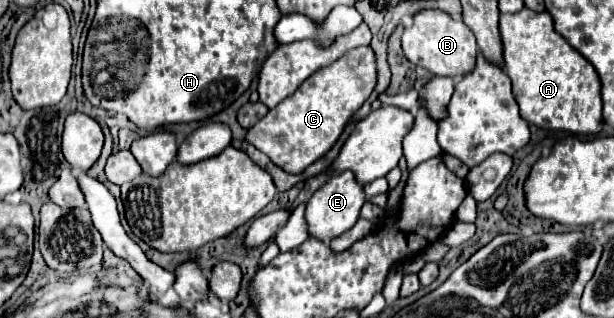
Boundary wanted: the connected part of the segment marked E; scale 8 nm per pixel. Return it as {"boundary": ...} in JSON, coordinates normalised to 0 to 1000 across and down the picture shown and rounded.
{"boundary":[[[557,538],[557,544],[541,550],[502,632],[498,695],[502,695],[505,745],[515,745],[521,758],[537,758],[537,752],[557,739],[560,726],[573,720],[577,701],[583,695],[583,676],[586,676],[586,657],[593,638],[596,638],[593,582],[586,582],[580,569],[580,550],[573,538]]]}

